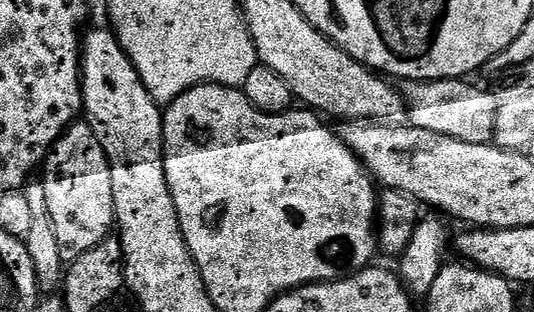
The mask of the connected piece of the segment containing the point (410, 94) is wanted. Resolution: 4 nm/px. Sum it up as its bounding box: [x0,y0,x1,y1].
[402,78,501,144]

